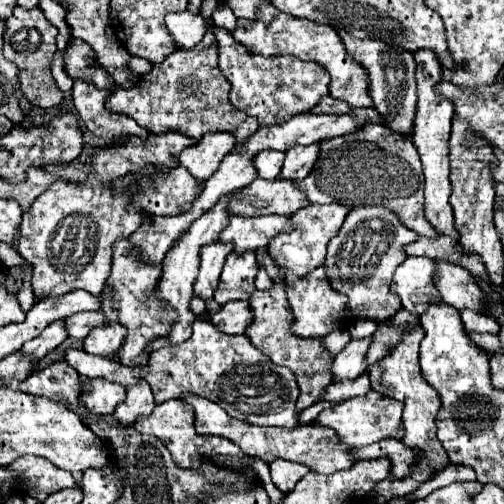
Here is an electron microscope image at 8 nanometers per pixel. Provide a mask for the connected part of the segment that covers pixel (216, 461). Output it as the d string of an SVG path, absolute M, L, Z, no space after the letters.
M168 400L162 404L156 404L152 414L148 414L148 418L140 418L134 424L136 430L140 430L142 434L152 434L156 438L160 438L174 462L182 468L198 468L200 472L208 474L210 482L224 482L224 484L232 484L234 488L252 488L254 482L260 482L258 476L248 468L244 454L238 446L234 446L230 440L220 438L220 436L196 436L194 430L194 412L186 402L180 400Z

